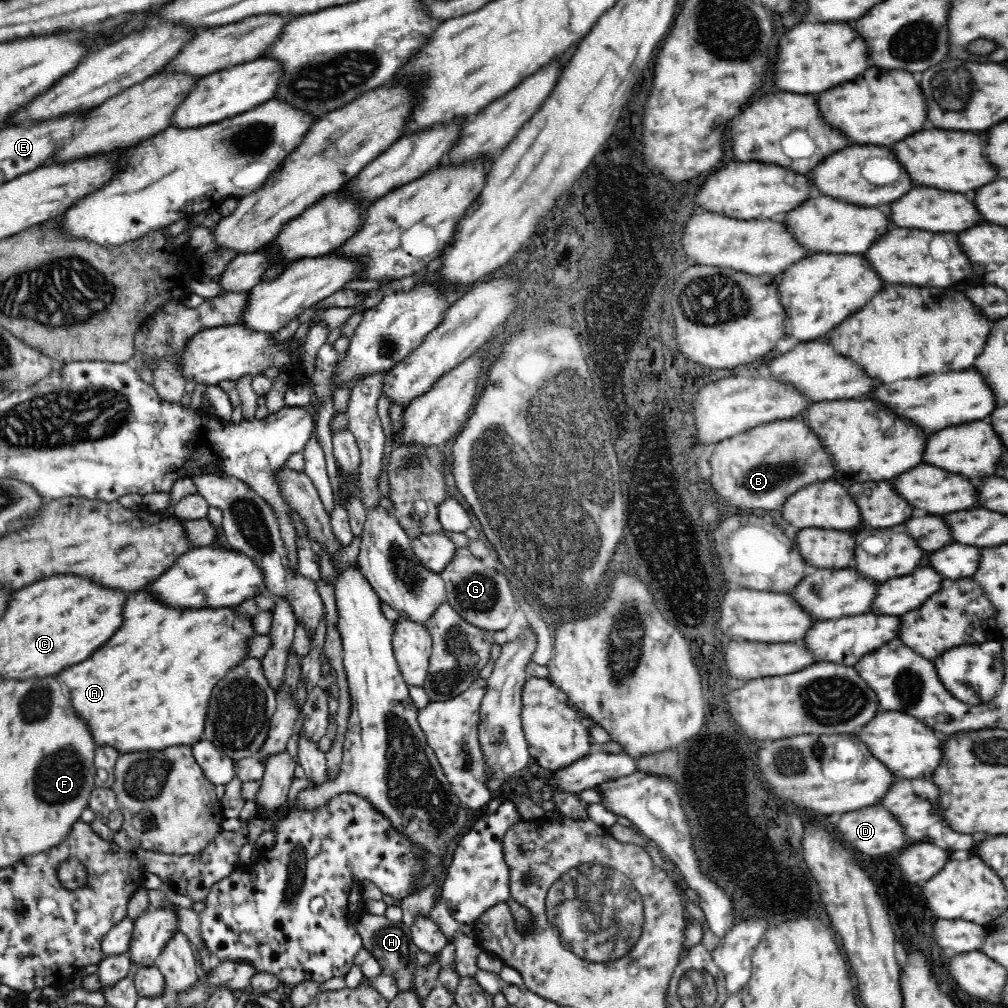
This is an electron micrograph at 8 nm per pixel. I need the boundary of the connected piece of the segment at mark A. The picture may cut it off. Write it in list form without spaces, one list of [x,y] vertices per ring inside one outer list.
[[[141,590],[129,593],[122,608],[122,626],[82,664],[56,674],[66,684],[72,708],[88,720],[96,746],[112,746],[120,754],[159,751],[201,740],[206,708],[216,682],[240,660],[246,659],[246,642],[254,636],[251,619],[236,615],[234,608],[174,609],[162,605],[154,595]]]

